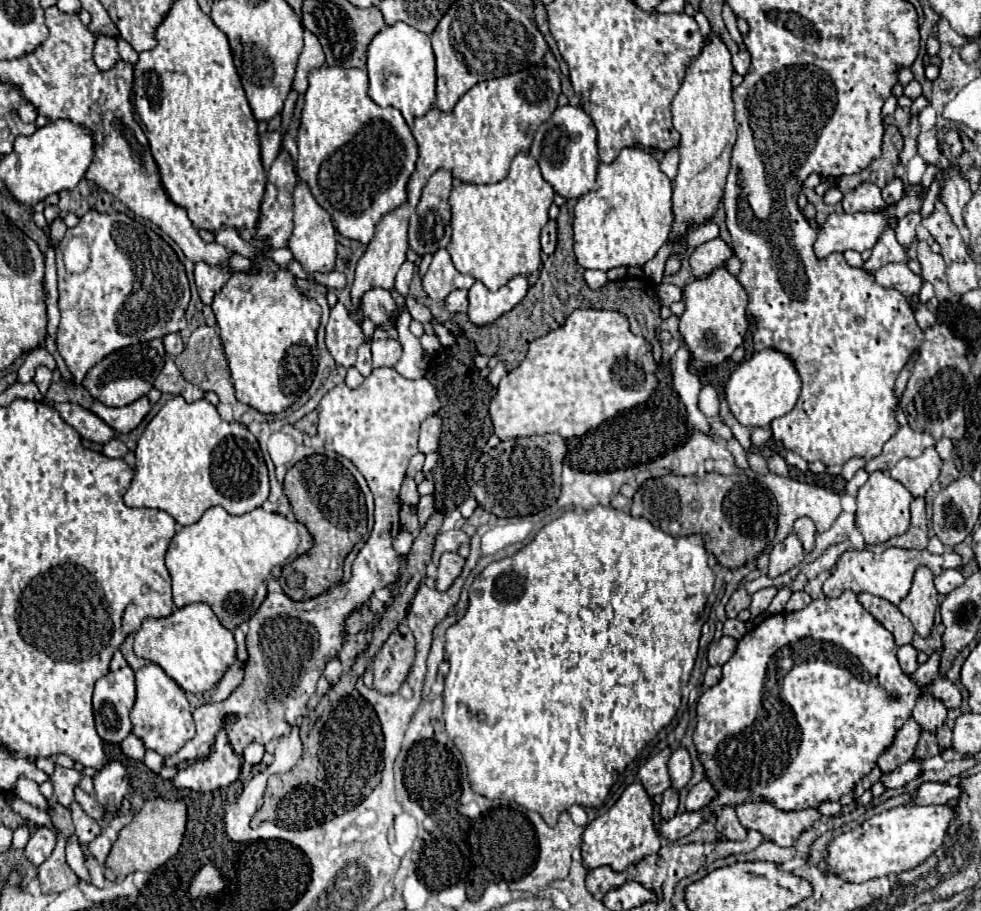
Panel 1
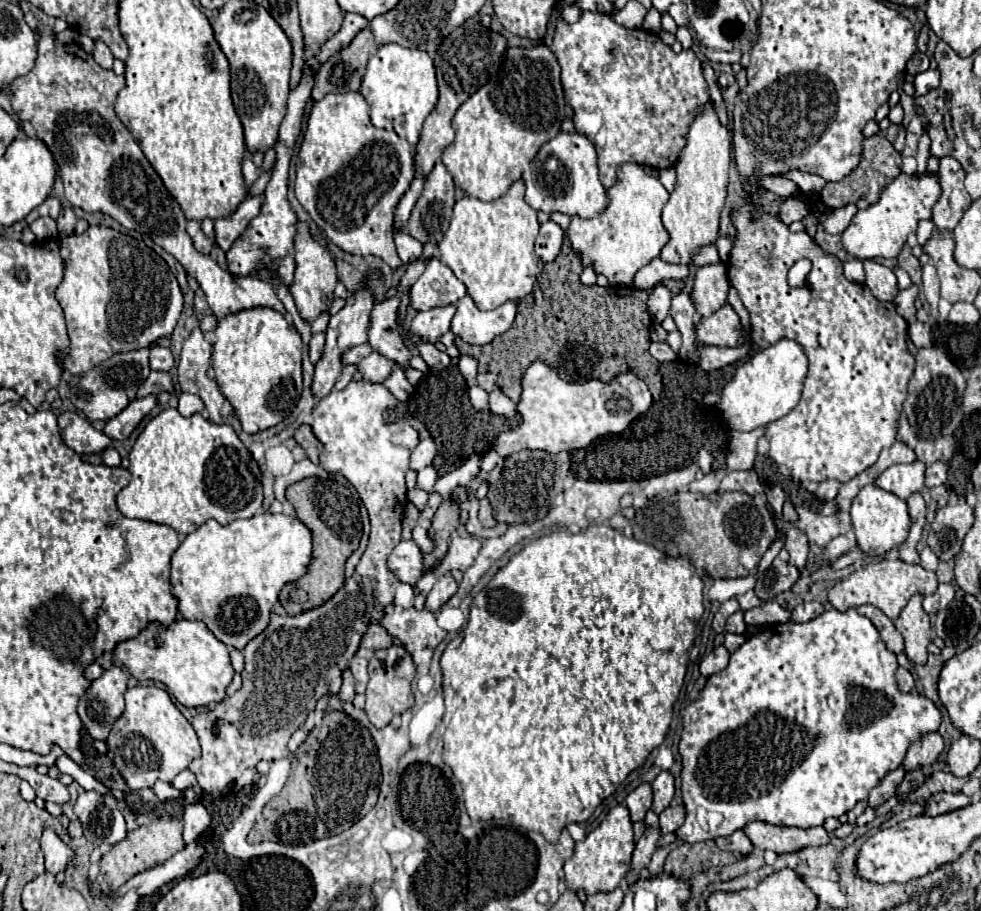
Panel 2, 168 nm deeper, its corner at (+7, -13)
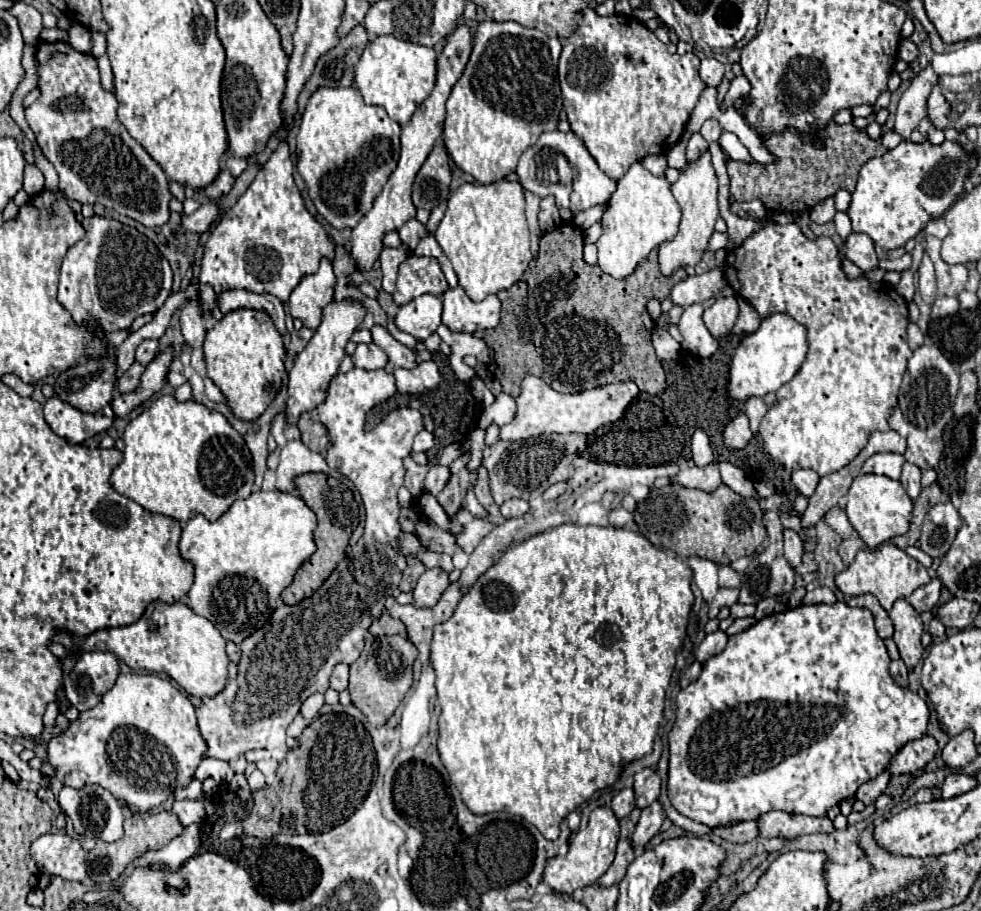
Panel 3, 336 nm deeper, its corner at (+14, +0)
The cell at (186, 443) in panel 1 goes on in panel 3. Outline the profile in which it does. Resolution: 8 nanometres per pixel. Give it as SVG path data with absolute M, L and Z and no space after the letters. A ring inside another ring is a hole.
M159 396L153 400L153 404L135 420L131 420L124 430L124 458L111 474L113 488L119 494L141 504L145 510L171 516L179 522L187 522L195 514L203 514L211 522L217 520L223 512L229 510L235 500L247 498L251 494L255 474L249 464L235 464L227 456L215 434L215 414L217 412L209 410L203 404L197 404L195 400L177 402L175 396Z

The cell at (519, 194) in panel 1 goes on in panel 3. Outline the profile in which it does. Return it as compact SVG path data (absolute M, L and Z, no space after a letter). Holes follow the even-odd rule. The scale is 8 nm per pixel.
M499 180L489 186L461 184L447 200L447 210L435 232L435 240L451 260L459 284L473 302L511 288L533 260L523 186L517 180Z

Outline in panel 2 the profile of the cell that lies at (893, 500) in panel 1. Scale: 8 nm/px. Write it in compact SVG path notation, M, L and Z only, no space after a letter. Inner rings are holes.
M866 485L856 499L852 501L852 525L856 531L858 547L870 557L884 557L890 549L902 545L910 531L910 515L906 501L898 499L894 493L888 493L876 485Z

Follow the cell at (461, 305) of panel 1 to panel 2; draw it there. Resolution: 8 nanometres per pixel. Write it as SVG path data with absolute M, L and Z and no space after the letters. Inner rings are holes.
M432 307L428 311L416 313L416 317L410 323L410 333L420 337L424 343L438 343L440 337L450 331L450 321L454 317L456 307Z

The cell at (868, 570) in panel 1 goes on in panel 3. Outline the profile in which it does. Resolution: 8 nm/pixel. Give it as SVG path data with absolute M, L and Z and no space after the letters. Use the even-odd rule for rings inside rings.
M883 544L879 546L879 550L861 550L851 562L851 566L835 576L835 584L845 596L861 596L869 592L877 596L879 604L885 610L891 610L897 598L903 598L903 596L907 598L915 588L927 584L929 580L931 578L929 578L927 568L893 544Z

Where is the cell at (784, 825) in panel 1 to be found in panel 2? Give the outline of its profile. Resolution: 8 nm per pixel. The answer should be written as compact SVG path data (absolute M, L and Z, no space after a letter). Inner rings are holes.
M754 821L744 827L744 833L750 837L756 849L774 851L774 853L794 853L804 847L818 847L830 841L830 835L824 827L800 829L800 827L778 827L764 821Z

